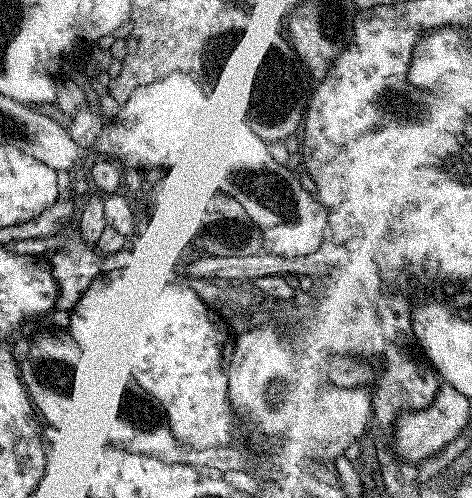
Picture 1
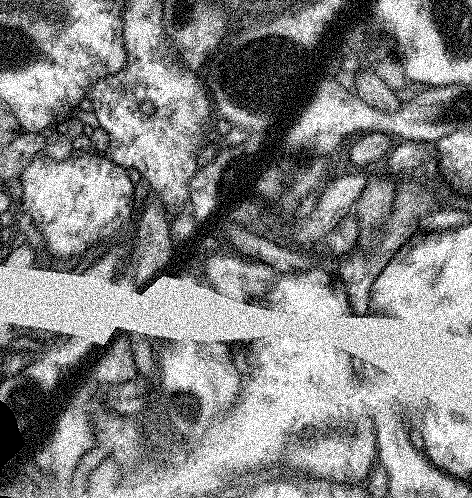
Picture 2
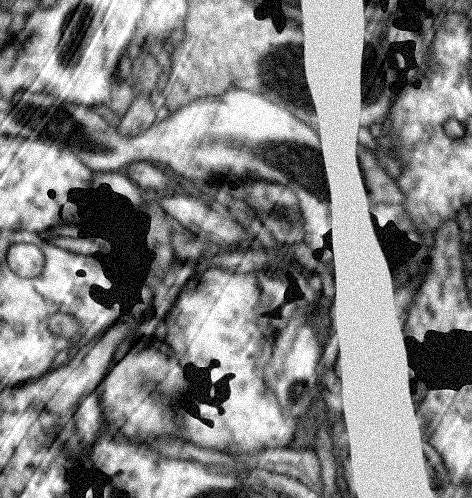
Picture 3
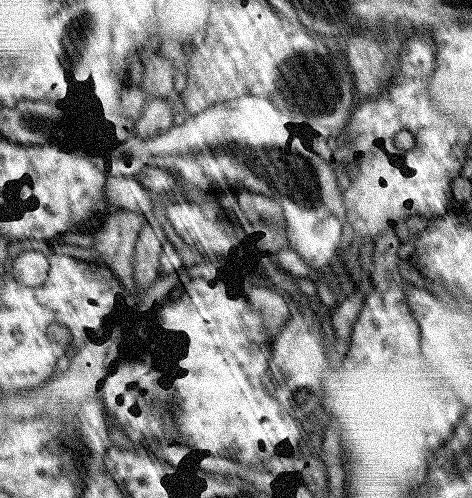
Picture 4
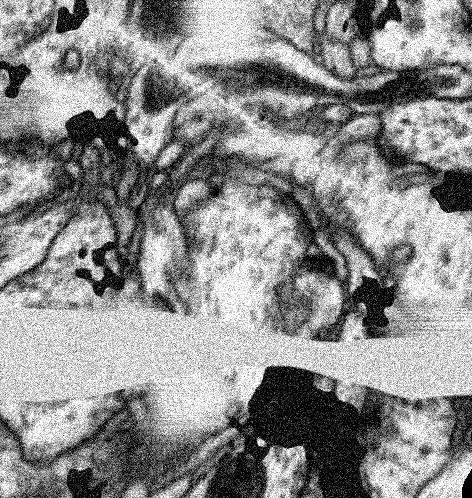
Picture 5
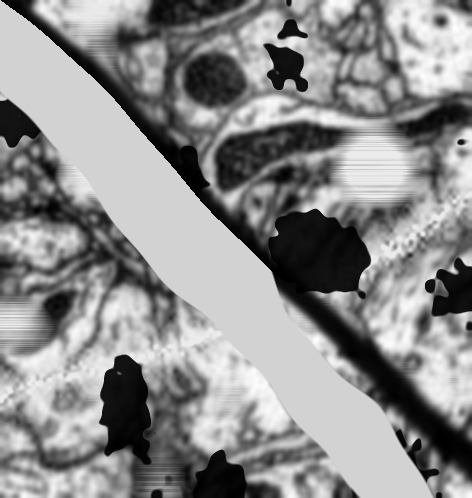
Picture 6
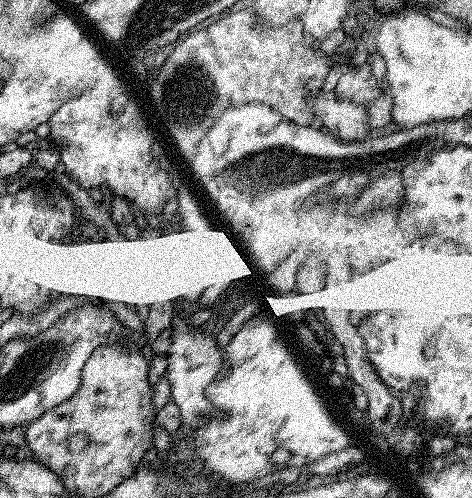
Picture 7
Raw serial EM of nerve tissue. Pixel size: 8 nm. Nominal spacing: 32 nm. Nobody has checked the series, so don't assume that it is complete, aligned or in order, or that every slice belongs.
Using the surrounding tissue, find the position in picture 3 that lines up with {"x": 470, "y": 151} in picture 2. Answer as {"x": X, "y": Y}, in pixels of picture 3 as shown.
{"x": 60, "y": 177}

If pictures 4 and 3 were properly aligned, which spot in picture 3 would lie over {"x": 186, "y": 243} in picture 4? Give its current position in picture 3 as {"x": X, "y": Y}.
{"x": 197, "y": 235}

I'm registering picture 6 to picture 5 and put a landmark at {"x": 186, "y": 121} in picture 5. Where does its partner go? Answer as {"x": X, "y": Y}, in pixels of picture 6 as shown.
{"x": 250, "y": 209}

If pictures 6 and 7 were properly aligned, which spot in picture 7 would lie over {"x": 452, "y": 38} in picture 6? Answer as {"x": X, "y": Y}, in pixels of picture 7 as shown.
{"x": 449, "y": 58}

